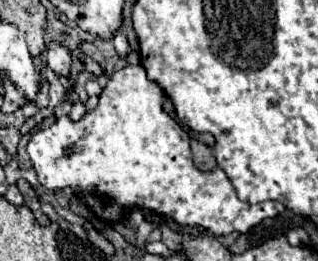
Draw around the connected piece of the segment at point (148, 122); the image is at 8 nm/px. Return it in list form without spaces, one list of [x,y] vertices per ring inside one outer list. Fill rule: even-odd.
[[[127,65],[115,71],[91,115],[85,115],[77,123],[73,123],[69,117],[57,119],[49,129],[37,131],[31,137],[27,151],[39,181],[47,189],[65,189],[67,193],[77,195],[99,219],[107,223],[125,217],[131,207],[147,207],[159,215],[175,219],[179,225],[201,225],[213,235],[227,235],[231,231],[247,233],[263,219],[275,217],[283,211],[283,203],[279,201],[265,201],[261,205],[241,201],[231,181],[219,167],[215,171],[201,171],[193,165],[189,135],[163,111],[163,91],[145,77],[145,69],[141,65]],[[65,149],[71,151],[69,157],[63,155]]]

